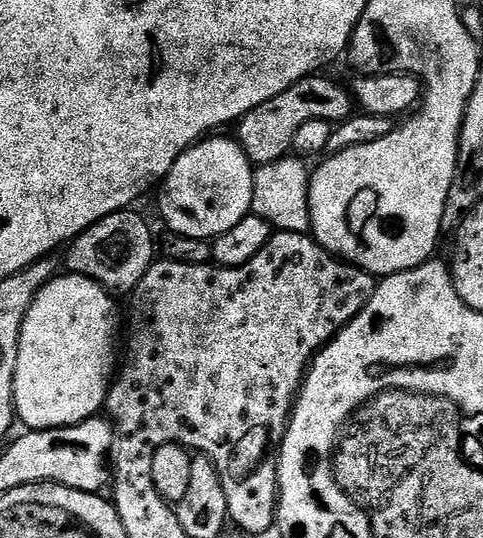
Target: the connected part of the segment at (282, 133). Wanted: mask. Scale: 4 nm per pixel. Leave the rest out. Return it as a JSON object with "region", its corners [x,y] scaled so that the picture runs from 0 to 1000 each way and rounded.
{"region":[[[650,138],[627,145],[619,152],[611,152],[611,160],[602,160],[594,167],[586,167],[586,175],[569,175],[569,182],[561,182],[561,190],[545,190],[545,197],[528,197],[501,216],[489,232],[491,247],[487,258],[497,268],[499,277],[513,286],[518,299],[526,307],[559,305],[582,296],[584,288],[596,284],[605,277],[611,264],[611,249],[619,249],[619,234],[627,234],[634,227],[646,223],[683,223],[689,232],[702,232],[735,208],[735,188],[731,173],[720,162],[714,164],[706,156],[696,156],[689,149],[665,141],[673,138]]]}

